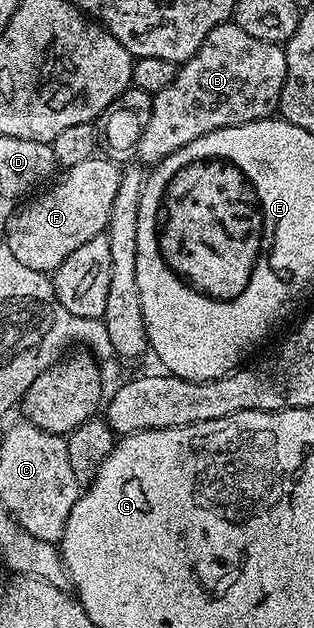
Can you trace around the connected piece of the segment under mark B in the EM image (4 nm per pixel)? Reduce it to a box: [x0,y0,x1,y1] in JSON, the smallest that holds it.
[135,20,286,164]

